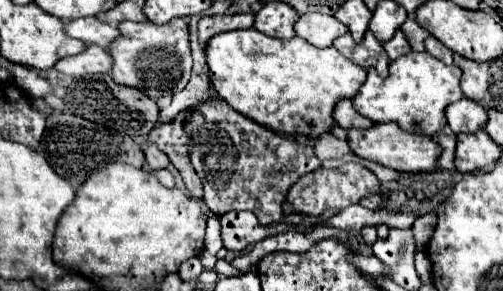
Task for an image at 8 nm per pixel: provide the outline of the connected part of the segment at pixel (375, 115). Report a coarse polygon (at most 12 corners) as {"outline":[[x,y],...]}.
{"outline":[[428,52],[368,78],[354,108],[434,136],[460,100],[462,70]]}

